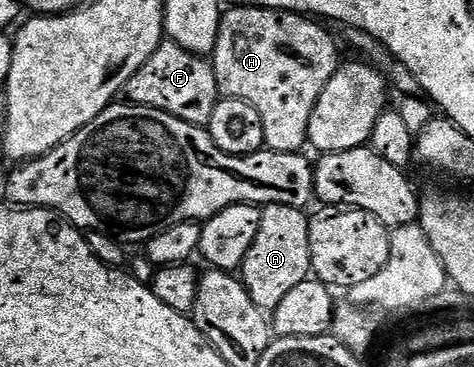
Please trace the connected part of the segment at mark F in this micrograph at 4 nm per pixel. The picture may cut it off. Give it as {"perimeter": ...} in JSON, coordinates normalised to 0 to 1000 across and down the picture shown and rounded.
{"perimeter":[[[359,109],[338,120],[325,150],[316,150],[302,183],[270,218],[268,272],[283,286],[306,283],[304,243],[321,243],[323,259],[329,262],[327,294],[363,308],[392,335],[424,346],[437,343],[460,272],[456,207],[447,191],[445,163],[418,155]]]}

